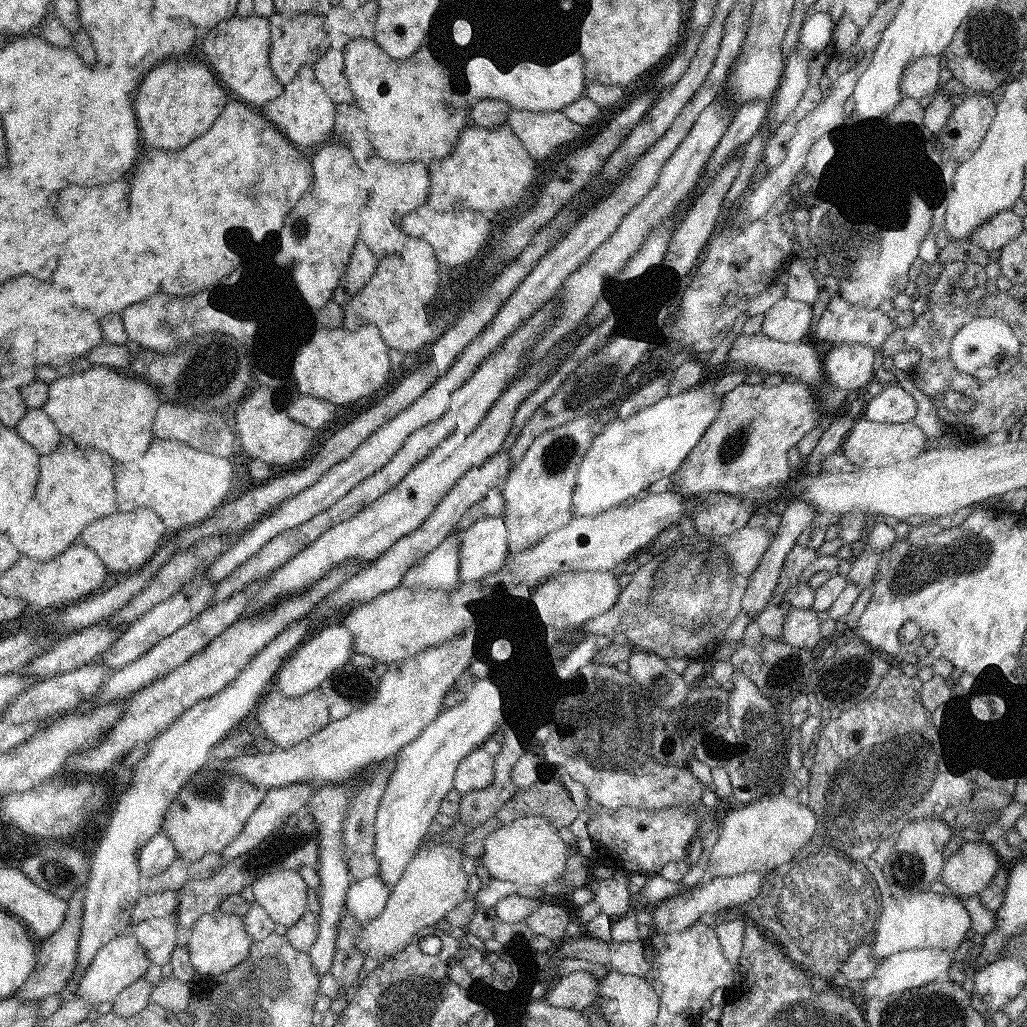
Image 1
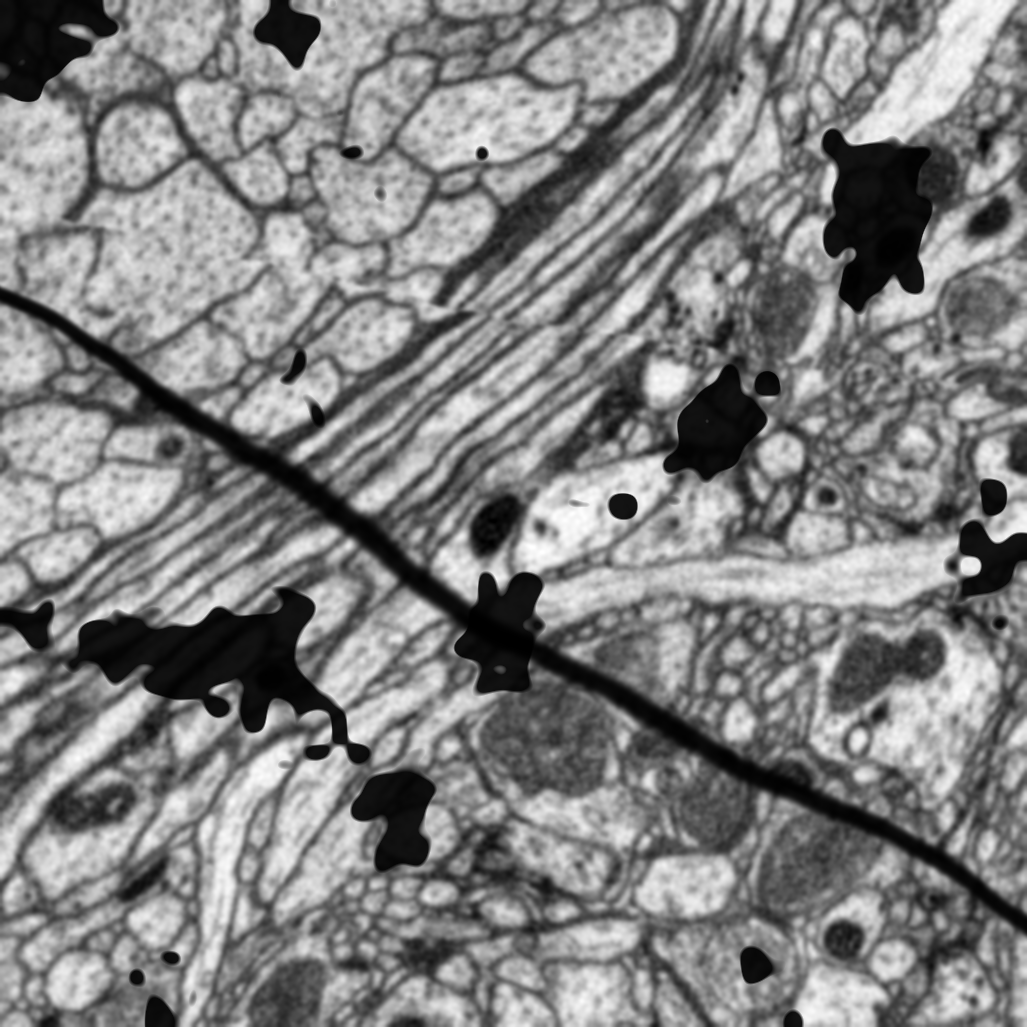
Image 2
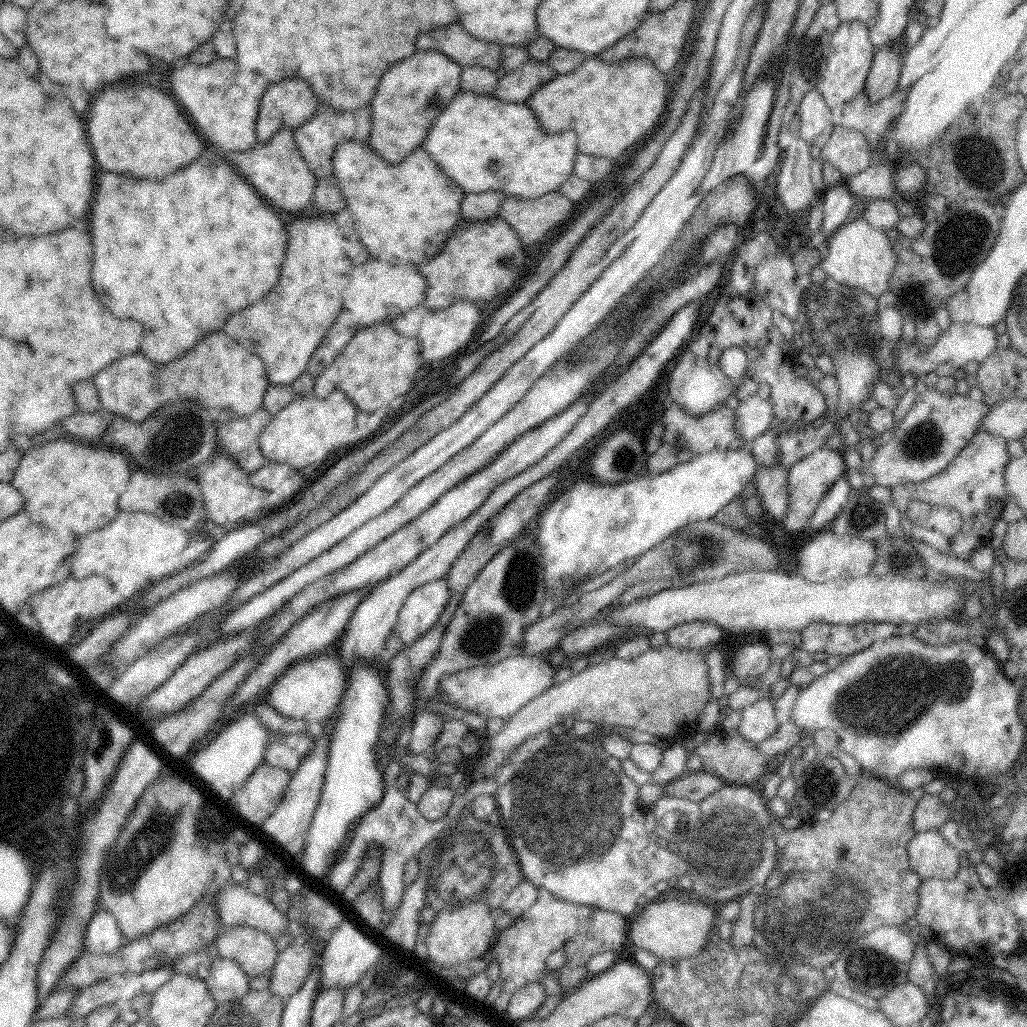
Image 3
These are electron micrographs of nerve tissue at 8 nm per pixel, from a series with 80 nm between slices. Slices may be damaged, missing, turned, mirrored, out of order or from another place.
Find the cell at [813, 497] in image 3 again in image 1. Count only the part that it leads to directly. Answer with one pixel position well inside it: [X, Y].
[849, 367]

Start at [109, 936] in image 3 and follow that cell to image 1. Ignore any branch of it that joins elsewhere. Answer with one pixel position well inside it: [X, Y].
[153, 860]

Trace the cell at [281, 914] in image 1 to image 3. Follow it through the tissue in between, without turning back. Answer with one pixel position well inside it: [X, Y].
[255, 951]

